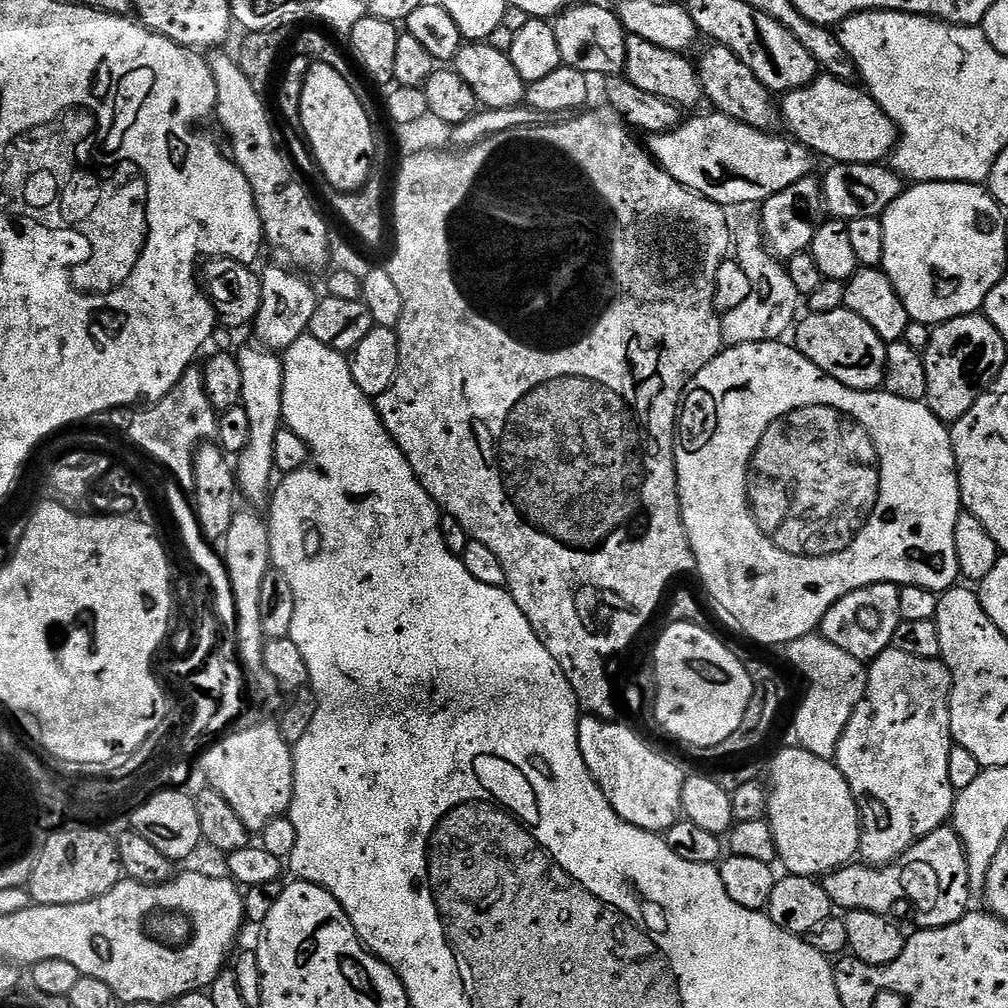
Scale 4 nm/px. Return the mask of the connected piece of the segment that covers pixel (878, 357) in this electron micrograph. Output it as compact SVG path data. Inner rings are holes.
M843 307L829 312L814 312L805 317L804 321L801 319L795 325L794 346L803 356L810 358L818 370L830 374L830 378L854 390L874 392L883 385L888 345L878 338L878 334L874 334L867 322L858 318L858 314Z

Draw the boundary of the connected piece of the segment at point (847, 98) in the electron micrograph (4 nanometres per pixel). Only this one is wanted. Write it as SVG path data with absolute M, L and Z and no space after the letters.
M820 74L806 86L783 93L778 100L778 116L782 124L792 131L789 132L791 139L805 144L817 157L825 156L832 164L878 164L887 161L896 150L897 126L863 87L856 86L855 83Z

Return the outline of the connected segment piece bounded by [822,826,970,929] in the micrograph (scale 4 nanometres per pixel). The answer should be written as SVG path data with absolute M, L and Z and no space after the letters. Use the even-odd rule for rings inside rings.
M951 826L926 834L926 838L910 845L889 864L873 866L867 862L853 862L836 872L829 872L822 883L832 905L848 912L866 910L891 917L899 904L909 904L917 929L950 926L961 920L970 908L968 856L959 834Z

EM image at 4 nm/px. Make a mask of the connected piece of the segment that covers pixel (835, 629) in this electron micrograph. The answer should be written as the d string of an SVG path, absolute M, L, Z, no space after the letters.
M875 584L869 588L854 590L838 602L834 602L834 606L830 606L830 610L826 610L826 614L820 620L819 635L825 636L830 642L834 642L834 646L838 646L838 650L846 650L846 654L850 654L854 658L871 662L876 659L878 654L882 654L892 647L894 630L898 630L901 621L898 610L899 597L900 588L895 584Z

